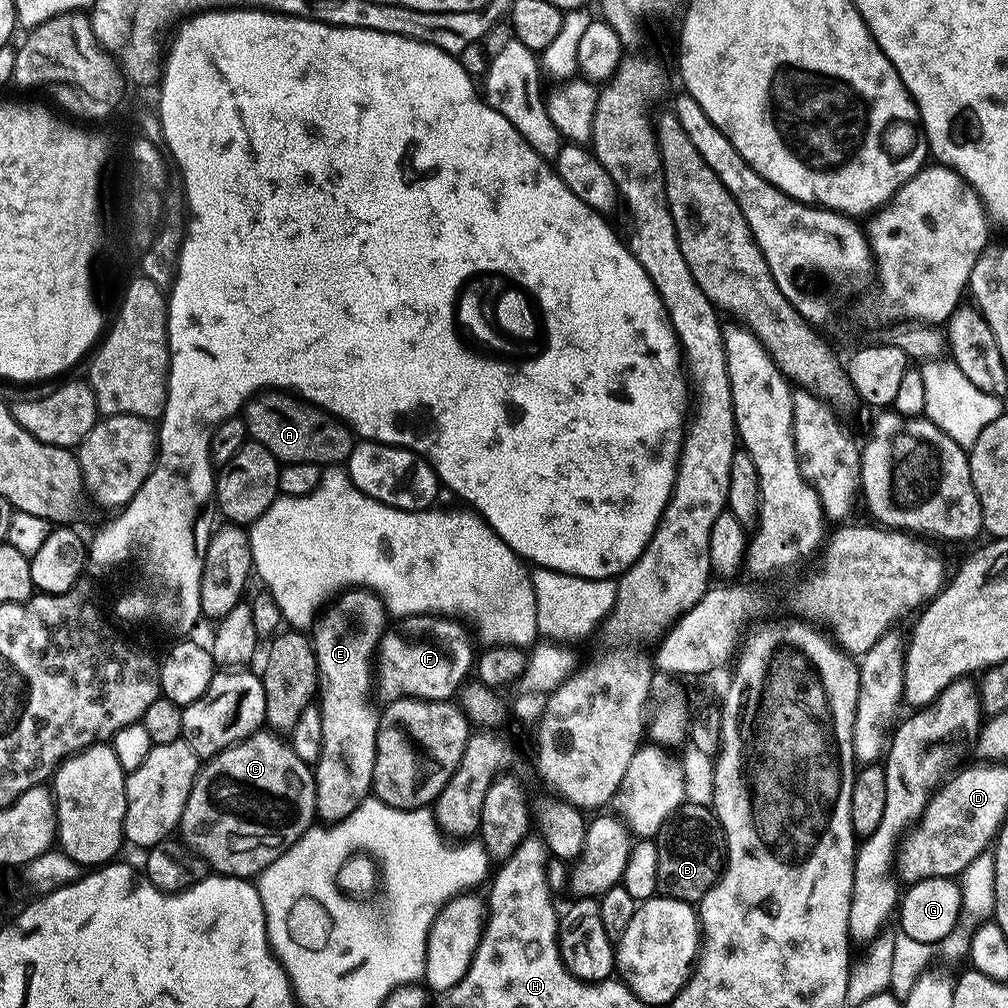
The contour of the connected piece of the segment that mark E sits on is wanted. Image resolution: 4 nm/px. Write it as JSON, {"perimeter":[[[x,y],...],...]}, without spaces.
{"perimeter":[[[346,590],[319,617],[314,628],[316,665],[320,671],[318,707],[322,716],[322,754],[314,765],[316,815],[328,826],[354,814],[372,792],[380,721],[377,709],[372,709],[368,701],[368,688],[370,692],[374,657],[386,631],[384,620],[386,613],[379,596],[367,590]]]}

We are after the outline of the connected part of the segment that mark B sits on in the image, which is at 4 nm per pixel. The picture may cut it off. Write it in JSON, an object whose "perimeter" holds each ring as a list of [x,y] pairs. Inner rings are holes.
{"perimeter":[[[685,802],[672,813],[654,838],[658,846],[659,895],[695,905],[714,887],[726,867],[724,827],[707,803]]]}

